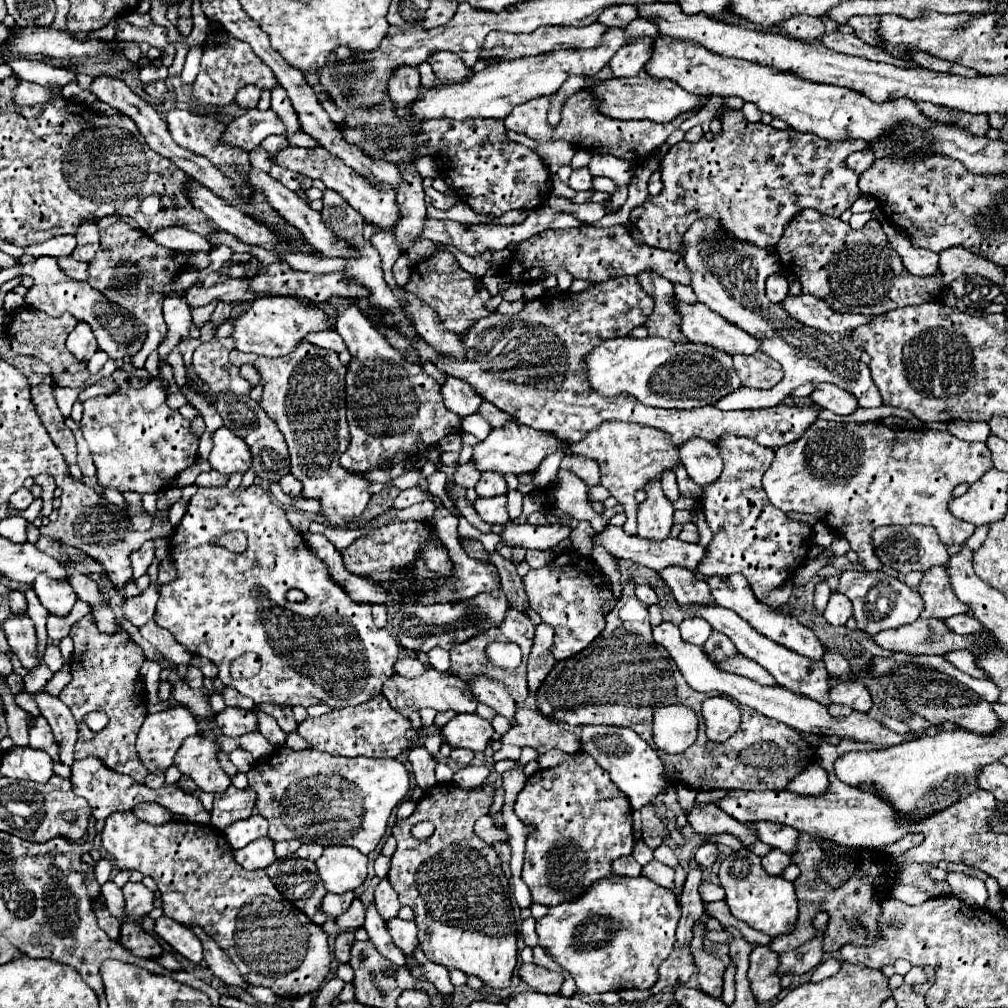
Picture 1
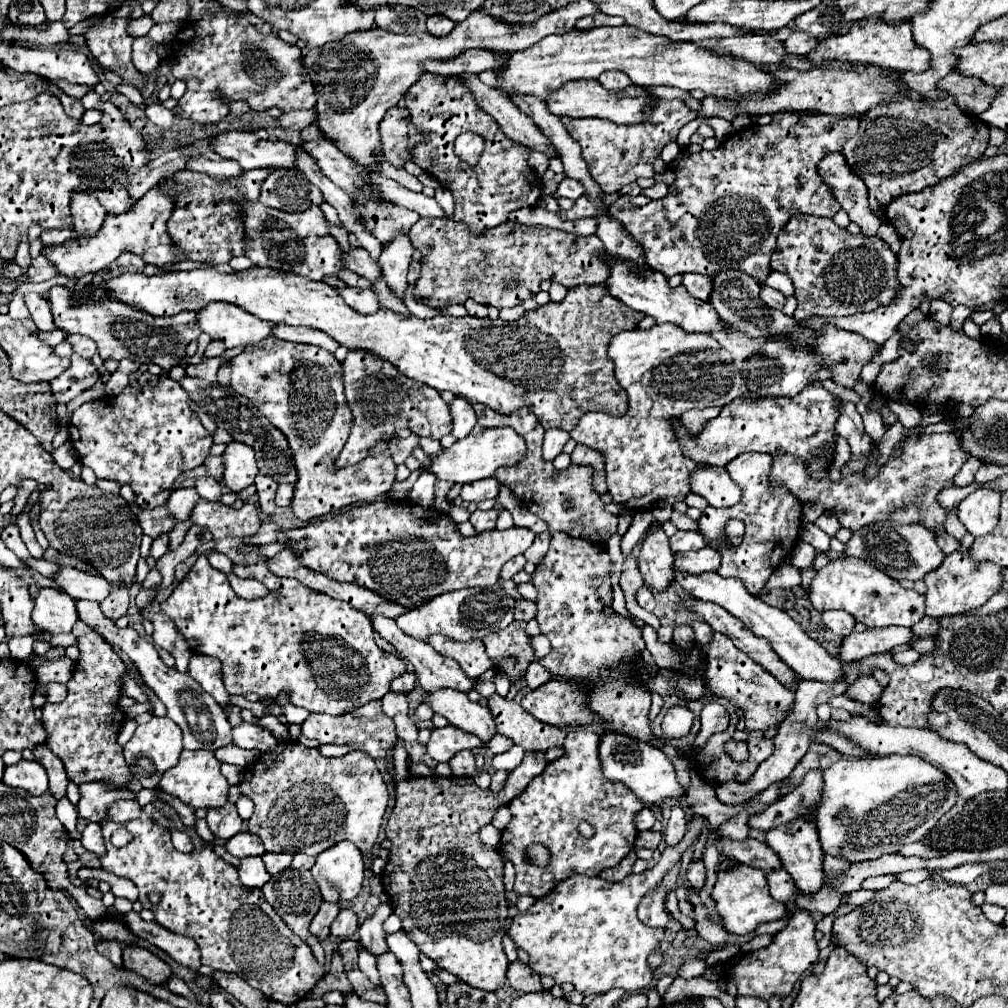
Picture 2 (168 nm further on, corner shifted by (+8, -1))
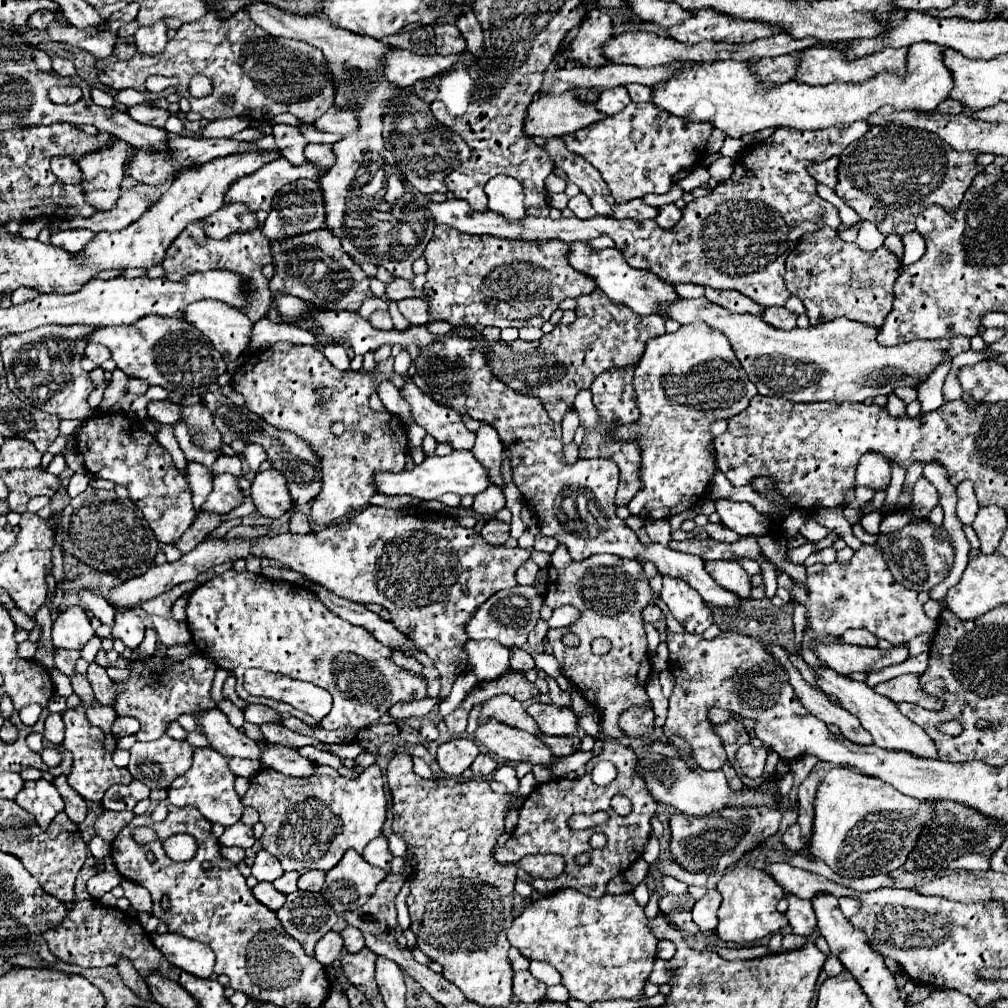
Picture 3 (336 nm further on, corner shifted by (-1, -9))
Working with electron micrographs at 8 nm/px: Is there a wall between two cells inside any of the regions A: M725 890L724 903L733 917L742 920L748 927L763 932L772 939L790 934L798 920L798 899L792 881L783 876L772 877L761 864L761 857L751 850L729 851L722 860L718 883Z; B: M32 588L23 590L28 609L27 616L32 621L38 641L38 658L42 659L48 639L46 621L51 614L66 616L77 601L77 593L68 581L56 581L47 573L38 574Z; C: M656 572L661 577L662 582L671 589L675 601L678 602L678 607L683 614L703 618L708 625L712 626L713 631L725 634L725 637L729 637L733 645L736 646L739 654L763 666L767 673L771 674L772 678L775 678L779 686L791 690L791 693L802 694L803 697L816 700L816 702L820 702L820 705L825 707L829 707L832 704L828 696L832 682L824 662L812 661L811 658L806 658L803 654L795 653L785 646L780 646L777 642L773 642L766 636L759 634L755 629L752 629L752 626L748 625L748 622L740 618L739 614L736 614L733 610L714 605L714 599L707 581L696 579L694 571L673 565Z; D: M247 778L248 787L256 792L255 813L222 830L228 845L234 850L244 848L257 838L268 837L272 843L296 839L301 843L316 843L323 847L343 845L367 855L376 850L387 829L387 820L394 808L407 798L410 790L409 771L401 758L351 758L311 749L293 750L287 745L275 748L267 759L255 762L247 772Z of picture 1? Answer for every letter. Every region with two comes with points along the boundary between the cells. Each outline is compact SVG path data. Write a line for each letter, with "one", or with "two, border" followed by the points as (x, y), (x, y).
A: one
B: two, border (33, 587), (38, 600), (49, 615)
C: two, border (713, 604), (692, 602), (690, 604), (678, 605)
D: two, border (255, 812), (258, 812), (267, 821), (268, 836)

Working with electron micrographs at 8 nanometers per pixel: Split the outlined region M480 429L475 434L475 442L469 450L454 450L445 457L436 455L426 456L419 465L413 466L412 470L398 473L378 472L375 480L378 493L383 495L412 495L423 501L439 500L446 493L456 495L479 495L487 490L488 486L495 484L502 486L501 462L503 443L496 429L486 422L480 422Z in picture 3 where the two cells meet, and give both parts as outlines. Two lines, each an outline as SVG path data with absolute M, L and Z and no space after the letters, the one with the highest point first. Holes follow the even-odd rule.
M480 422L480 429L475 434L475 442L469 451L480 464L489 469L491 474L491 484L502 486L501 462L503 443L500 436L497 435L496 429L486 422Z
M454 450L445 457L436 455L426 456L419 465L413 466L412 470L398 473L378 472L375 476L377 491L383 495L412 495L423 501L439 500L446 493L456 495L479 495L491 486L491 474L484 464L472 455L469 450Z

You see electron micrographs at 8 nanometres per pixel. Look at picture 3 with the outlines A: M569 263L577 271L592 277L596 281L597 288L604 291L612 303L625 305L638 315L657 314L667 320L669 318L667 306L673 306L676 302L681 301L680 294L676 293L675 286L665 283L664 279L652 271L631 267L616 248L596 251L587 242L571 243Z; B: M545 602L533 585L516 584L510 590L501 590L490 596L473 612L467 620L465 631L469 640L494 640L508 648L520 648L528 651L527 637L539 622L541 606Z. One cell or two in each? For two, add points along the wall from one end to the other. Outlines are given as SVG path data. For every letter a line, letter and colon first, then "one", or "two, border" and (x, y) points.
A: one
B: one

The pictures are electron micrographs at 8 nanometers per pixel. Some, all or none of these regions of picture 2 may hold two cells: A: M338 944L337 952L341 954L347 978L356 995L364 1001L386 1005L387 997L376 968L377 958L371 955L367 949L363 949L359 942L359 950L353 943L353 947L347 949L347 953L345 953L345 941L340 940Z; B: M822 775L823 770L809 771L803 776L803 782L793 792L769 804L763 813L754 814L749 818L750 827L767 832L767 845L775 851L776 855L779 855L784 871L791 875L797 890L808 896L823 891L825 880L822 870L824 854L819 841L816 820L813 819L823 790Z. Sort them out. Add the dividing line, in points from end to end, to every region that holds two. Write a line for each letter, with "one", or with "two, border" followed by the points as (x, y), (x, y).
A: two, border (358, 950), (356, 954), (357, 967), (373, 984), (381, 988)
B: two, border (812, 819), (810, 817), (795, 817), (786, 823), (771, 828), (767, 832)

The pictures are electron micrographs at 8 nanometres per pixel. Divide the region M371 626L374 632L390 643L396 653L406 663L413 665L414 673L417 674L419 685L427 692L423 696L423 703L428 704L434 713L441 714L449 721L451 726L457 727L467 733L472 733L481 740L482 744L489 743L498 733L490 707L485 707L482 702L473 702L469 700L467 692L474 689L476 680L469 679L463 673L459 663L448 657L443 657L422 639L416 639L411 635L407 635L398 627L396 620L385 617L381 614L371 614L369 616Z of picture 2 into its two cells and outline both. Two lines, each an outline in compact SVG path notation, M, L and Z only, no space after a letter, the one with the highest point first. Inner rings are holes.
M371 614L369 616L371 626L373 626L374 632L385 639L387 643L390 643L396 653L406 663L413 665L414 673L417 674L419 679L419 685L425 689L426 692L435 692L439 689L451 688L456 691L469 692L474 689L476 680L469 679L465 673L463 673L459 663L448 657L443 657L422 639L416 639L411 635L407 635L398 627L396 620L385 617L381 614Z
M444 688L435 692L427 692L423 703L428 704L434 713L441 714L451 726L467 733L472 733L482 744L489 743L498 733L490 707L482 702L469 700L467 692Z

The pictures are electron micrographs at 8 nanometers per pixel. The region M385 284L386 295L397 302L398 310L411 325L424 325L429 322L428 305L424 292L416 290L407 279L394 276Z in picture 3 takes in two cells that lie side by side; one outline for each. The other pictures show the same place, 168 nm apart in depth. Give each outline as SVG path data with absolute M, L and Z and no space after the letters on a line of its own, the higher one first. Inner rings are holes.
M399 276L393 278L385 284L386 295L390 297L391 301L398 302L400 299L406 299L407 297L425 299L424 292L416 290L407 279Z
M407 297L397 302L398 310L411 325L424 325L429 322L428 305L422 298Z

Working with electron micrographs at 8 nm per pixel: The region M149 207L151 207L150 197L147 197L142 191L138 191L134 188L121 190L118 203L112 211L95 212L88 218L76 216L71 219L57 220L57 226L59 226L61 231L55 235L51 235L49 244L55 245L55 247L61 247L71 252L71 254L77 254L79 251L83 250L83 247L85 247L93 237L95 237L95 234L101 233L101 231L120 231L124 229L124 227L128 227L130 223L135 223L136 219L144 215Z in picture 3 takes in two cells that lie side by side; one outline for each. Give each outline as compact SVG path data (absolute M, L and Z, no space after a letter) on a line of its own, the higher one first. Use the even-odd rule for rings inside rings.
M130 188L121 190L118 203L112 211L95 212L88 218L76 216L56 222L60 230L83 228L95 234L101 231L114 232L128 227L130 223L135 223L136 219L144 215L149 207L151 207L150 197L142 191Z
M67 229L61 230L55 235L51 235L49 244L55 245L55 247L61 247L71 254L77 254L83 250L90 240L95 237L95 233L86 229Z

